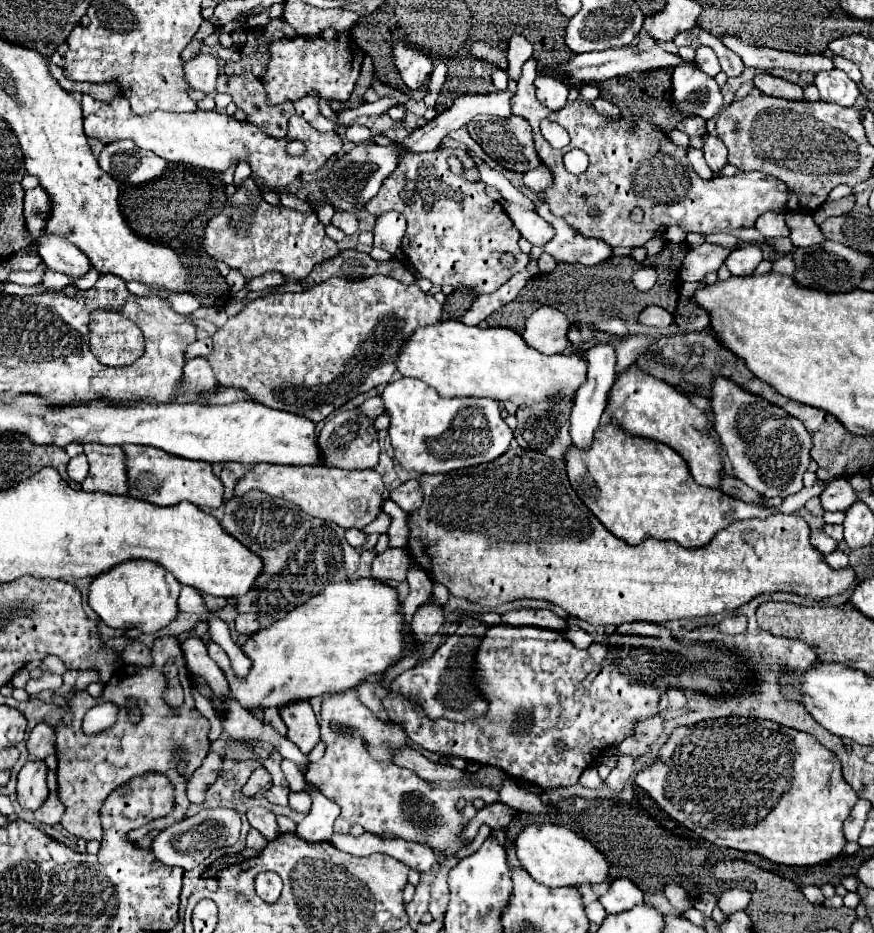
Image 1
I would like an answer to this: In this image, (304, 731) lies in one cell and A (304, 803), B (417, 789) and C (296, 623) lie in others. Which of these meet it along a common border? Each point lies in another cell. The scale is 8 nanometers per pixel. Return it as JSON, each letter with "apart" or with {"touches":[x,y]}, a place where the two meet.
{"A":"apart","B":{"touches":[318,727]},"C":{"touches":[292,703]}}

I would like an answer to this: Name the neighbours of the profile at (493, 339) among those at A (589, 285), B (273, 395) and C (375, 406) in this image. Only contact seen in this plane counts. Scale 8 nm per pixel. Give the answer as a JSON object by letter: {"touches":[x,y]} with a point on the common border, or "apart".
{"A":{"touches":[506,327]},"B":{"touches":[408,337]},"C":"apart"}

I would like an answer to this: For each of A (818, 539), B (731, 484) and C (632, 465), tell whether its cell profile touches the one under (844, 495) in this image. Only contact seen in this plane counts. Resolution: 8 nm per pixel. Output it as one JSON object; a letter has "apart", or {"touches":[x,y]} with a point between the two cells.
{"A":"apart","B":"apart","C":{"touches":[824,489]}}

